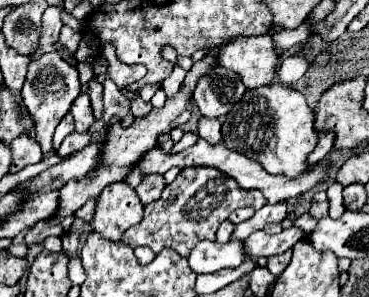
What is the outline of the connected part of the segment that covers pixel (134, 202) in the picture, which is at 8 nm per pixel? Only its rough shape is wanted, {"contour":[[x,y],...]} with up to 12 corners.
{"contour":[[125,182],[103,188],[93,230],[109,240],[143,218]]}

